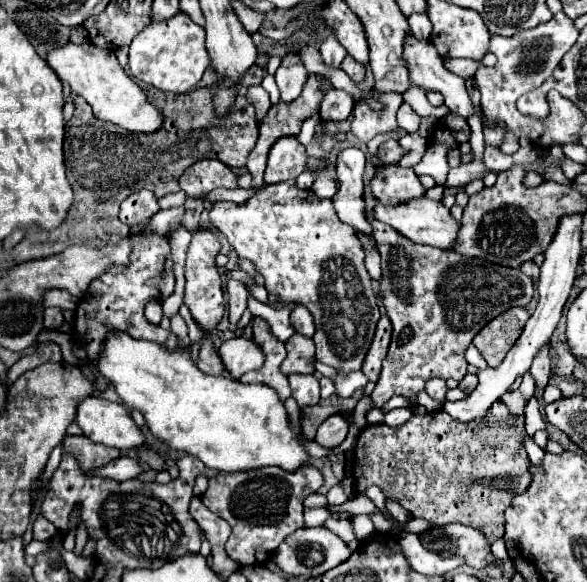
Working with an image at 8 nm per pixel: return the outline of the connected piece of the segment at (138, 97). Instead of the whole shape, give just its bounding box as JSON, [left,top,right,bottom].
[45,41,161,133]

